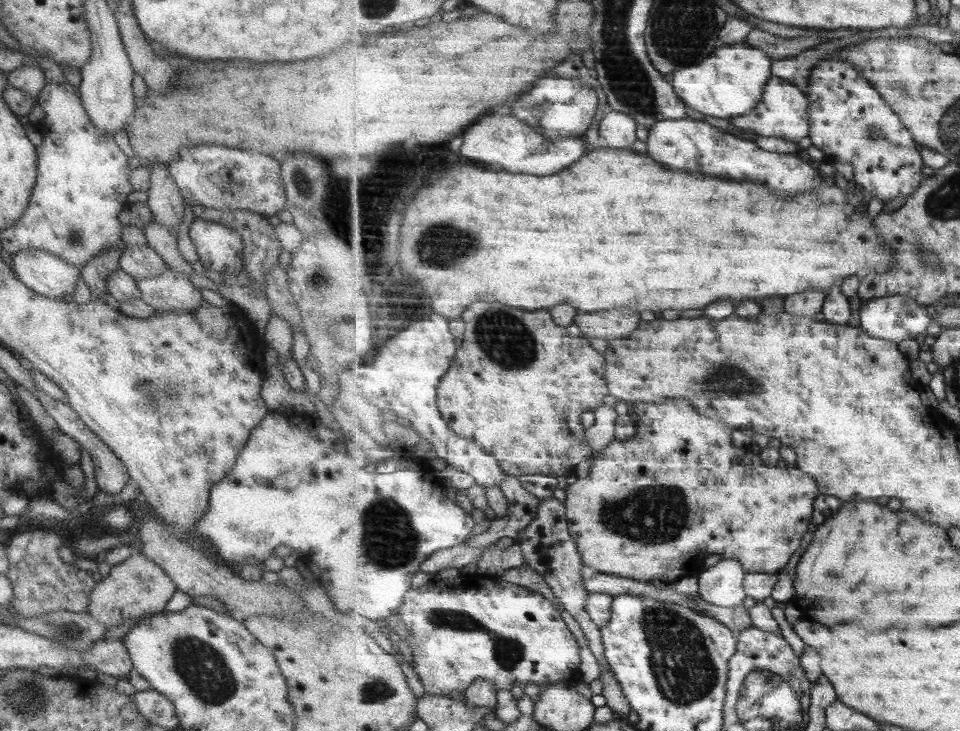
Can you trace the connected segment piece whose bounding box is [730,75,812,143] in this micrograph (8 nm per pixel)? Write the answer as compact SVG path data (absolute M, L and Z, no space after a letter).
M773 75L766 87L766 94L758 108L748 115L737 115L730 122L739 128L754 130L757 135L768 138L783 138L786 141L799 143L811 136L811 100L806 91L792 84L789 80Z

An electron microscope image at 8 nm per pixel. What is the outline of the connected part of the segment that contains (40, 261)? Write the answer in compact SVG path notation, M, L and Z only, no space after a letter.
M25 249L11 255L17 277L36 294L48 298L72 294L81 278L79 267L46 251Z

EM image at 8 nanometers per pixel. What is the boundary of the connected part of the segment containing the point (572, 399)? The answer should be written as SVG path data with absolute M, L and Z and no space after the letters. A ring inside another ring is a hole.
M478 302L468 308L463 320L468 324L466 328L466 342L462 342L459 353L456 355L453 367L443 378L439 388L439 405L443 417L448 424L462 437L475 441L482 448L493 454L500 460L504 470L514 476L524 476L525 474L545 474L548 476L567 476L574 473L575 467L582 462L594 460L592 454L593 446L589 445L587 428L582 422L584 412L596 411L601 406L606 405L606 398L611 394L609 380L607 379L607 356L602 354L592 341L586 337L572 337L568 334L568 328L564 328L556 323L552 312L528 312L528 310L518 310L514 306L506 306L500 302Z

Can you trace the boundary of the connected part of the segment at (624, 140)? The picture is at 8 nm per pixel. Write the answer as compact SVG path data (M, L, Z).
M613 110L600 123L603 145L616 149L632 149L638 140L639 122L629 114Z

